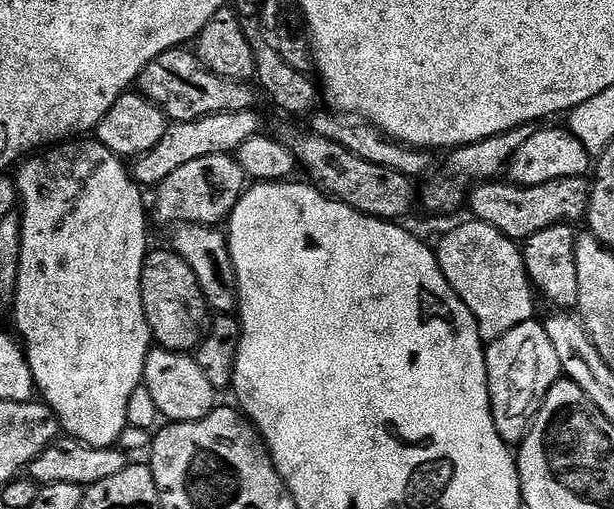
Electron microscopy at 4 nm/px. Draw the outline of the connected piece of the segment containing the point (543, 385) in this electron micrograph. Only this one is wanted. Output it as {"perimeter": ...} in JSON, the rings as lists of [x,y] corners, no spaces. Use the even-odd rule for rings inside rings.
{"perimeter":[[[540,320],[519,323],[519,327],[488,342],[485,349],[485,366],[495,427],[506,445],[520,446],[529,434],[529,429],[533,426],[537,412],[541,410],[551,387],[562,380],[563,374],[555,343],[551,343]]]}

